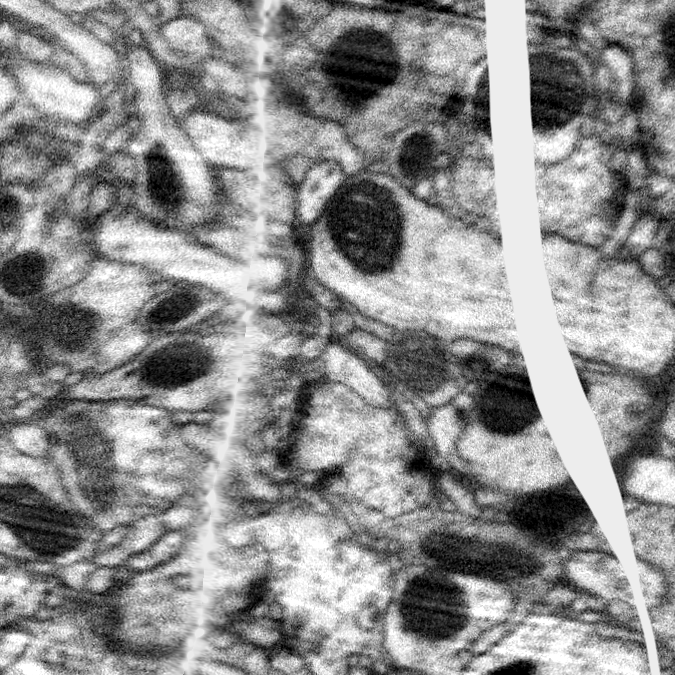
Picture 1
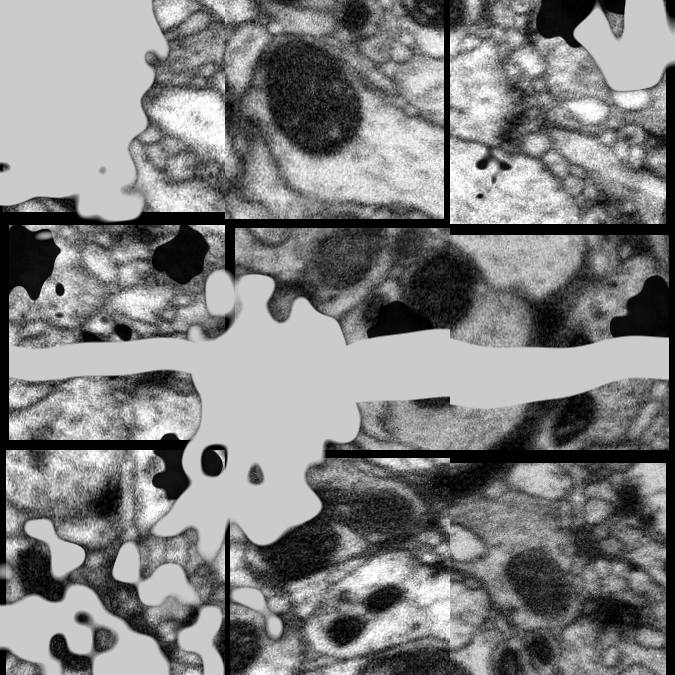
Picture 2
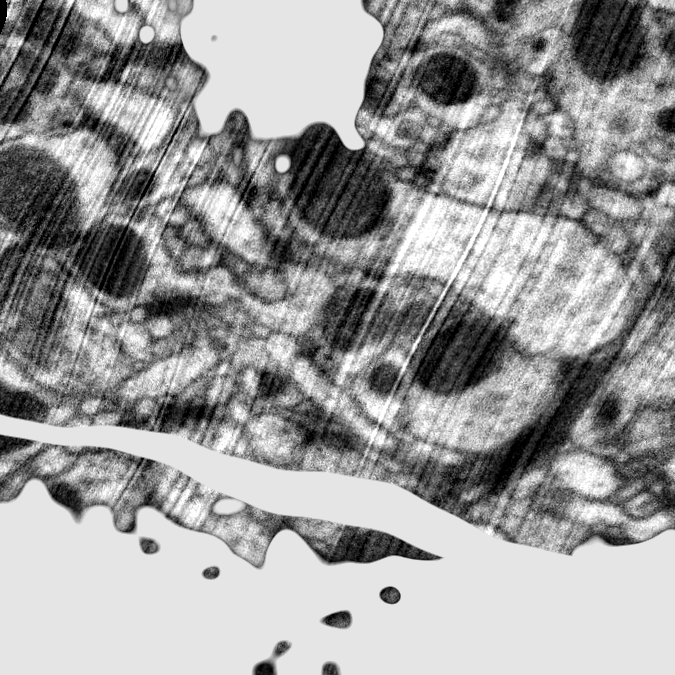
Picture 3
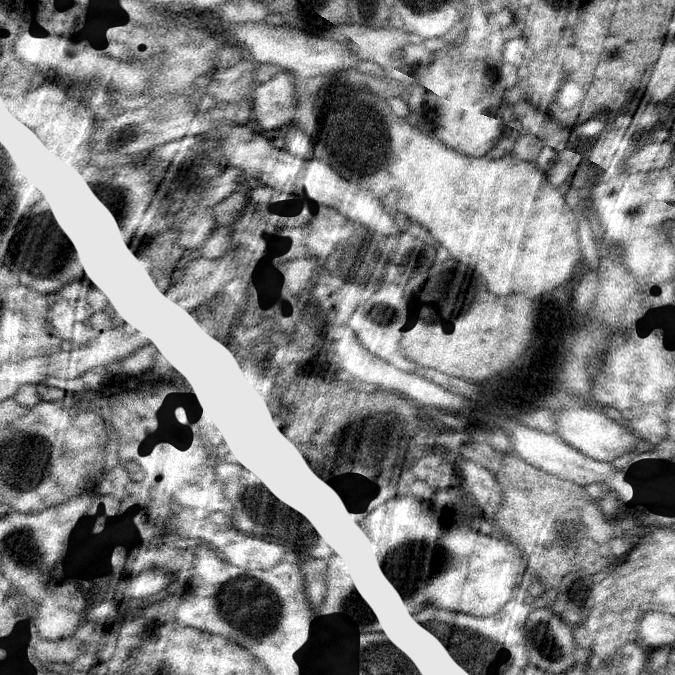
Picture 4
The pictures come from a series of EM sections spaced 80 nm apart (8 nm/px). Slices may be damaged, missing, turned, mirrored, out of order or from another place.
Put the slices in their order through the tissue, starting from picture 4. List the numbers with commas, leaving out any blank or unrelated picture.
4, 3, 2, 1

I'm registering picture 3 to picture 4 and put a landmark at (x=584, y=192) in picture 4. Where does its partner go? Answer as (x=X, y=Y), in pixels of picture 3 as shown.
(x=644, y=259)

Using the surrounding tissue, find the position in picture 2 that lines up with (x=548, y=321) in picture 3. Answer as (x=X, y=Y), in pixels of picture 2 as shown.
(x=511, y=261)

